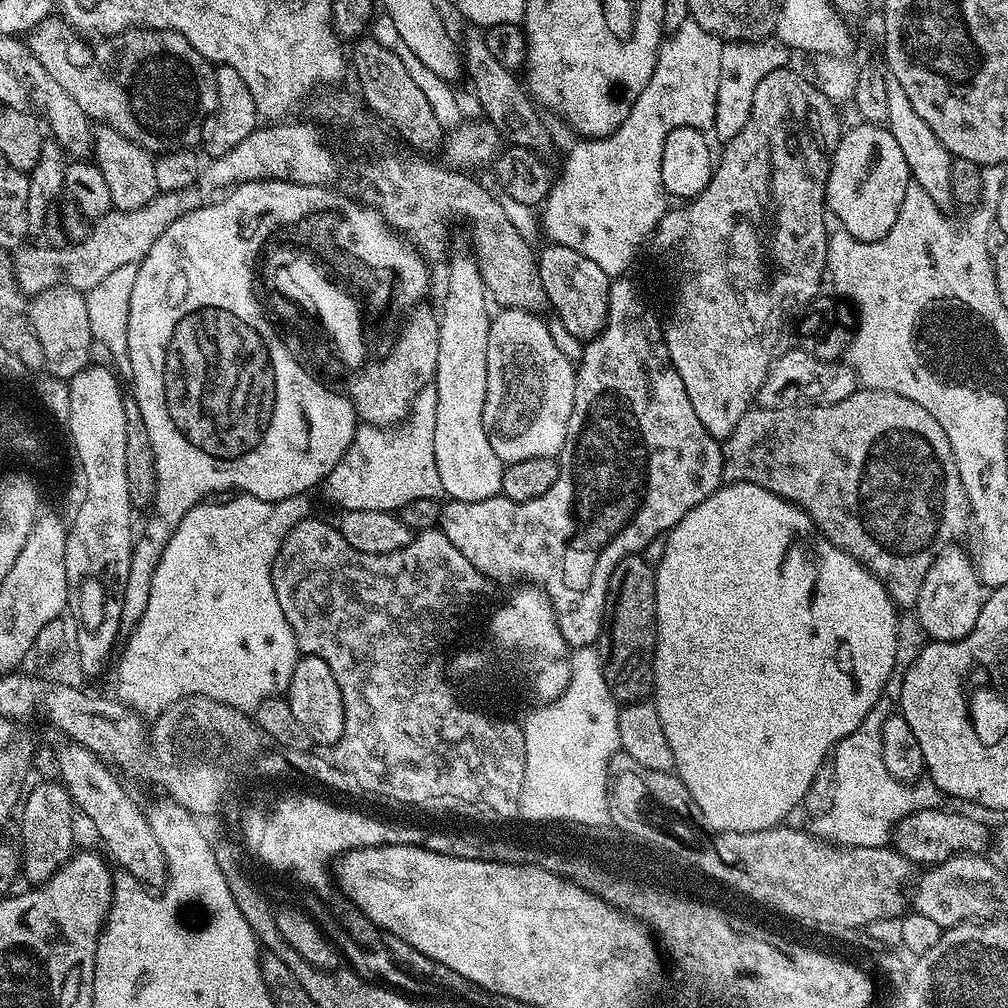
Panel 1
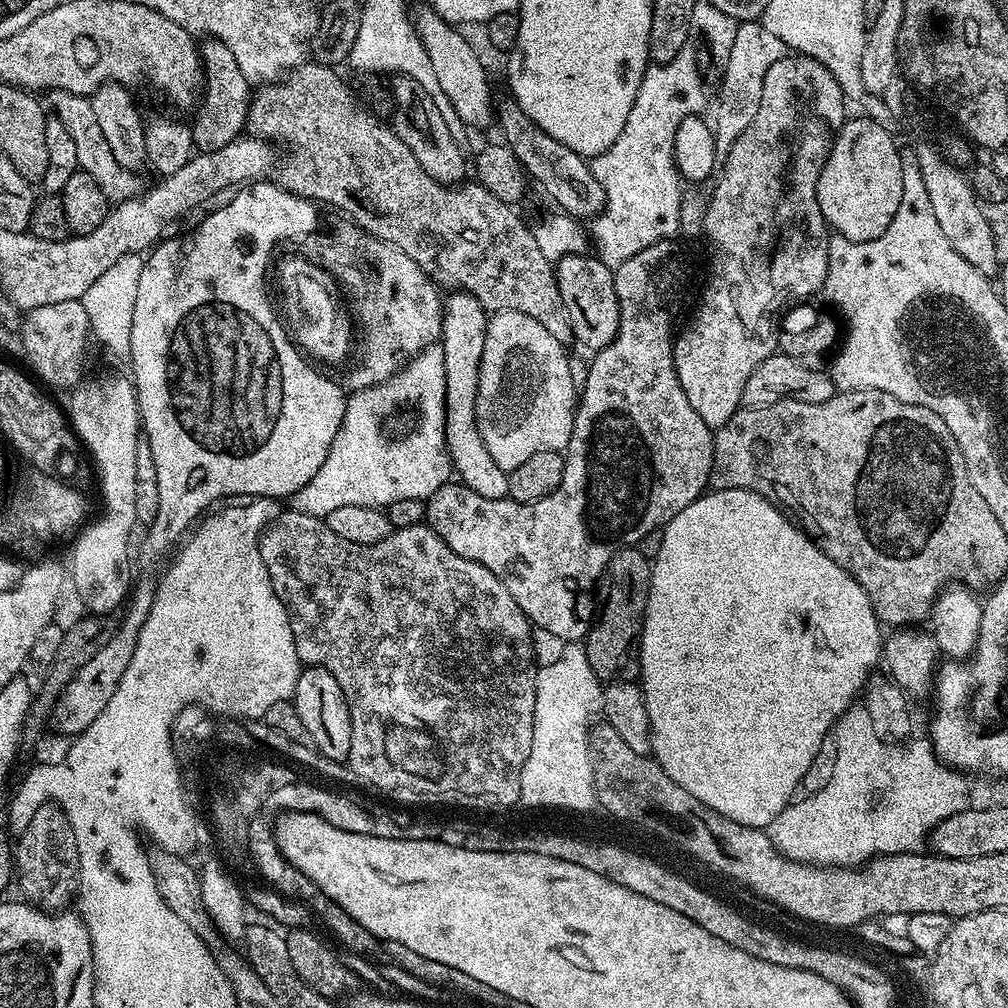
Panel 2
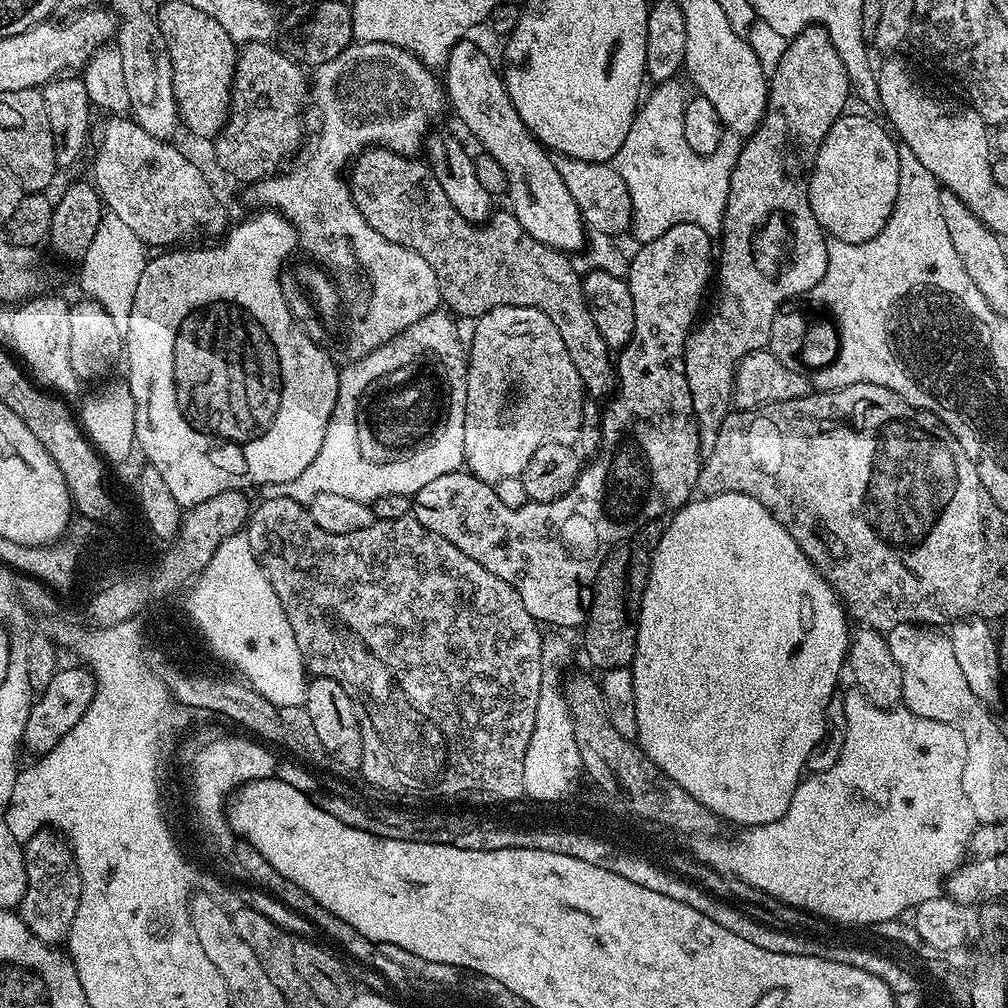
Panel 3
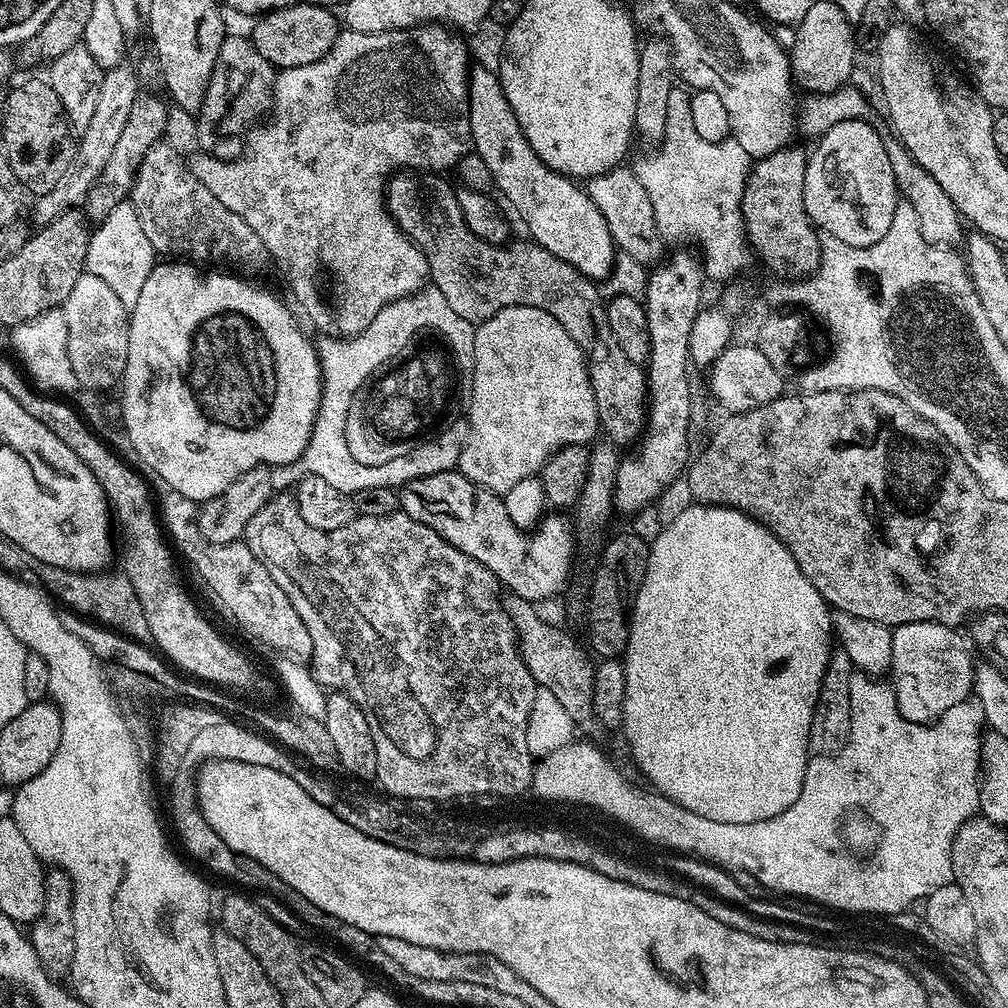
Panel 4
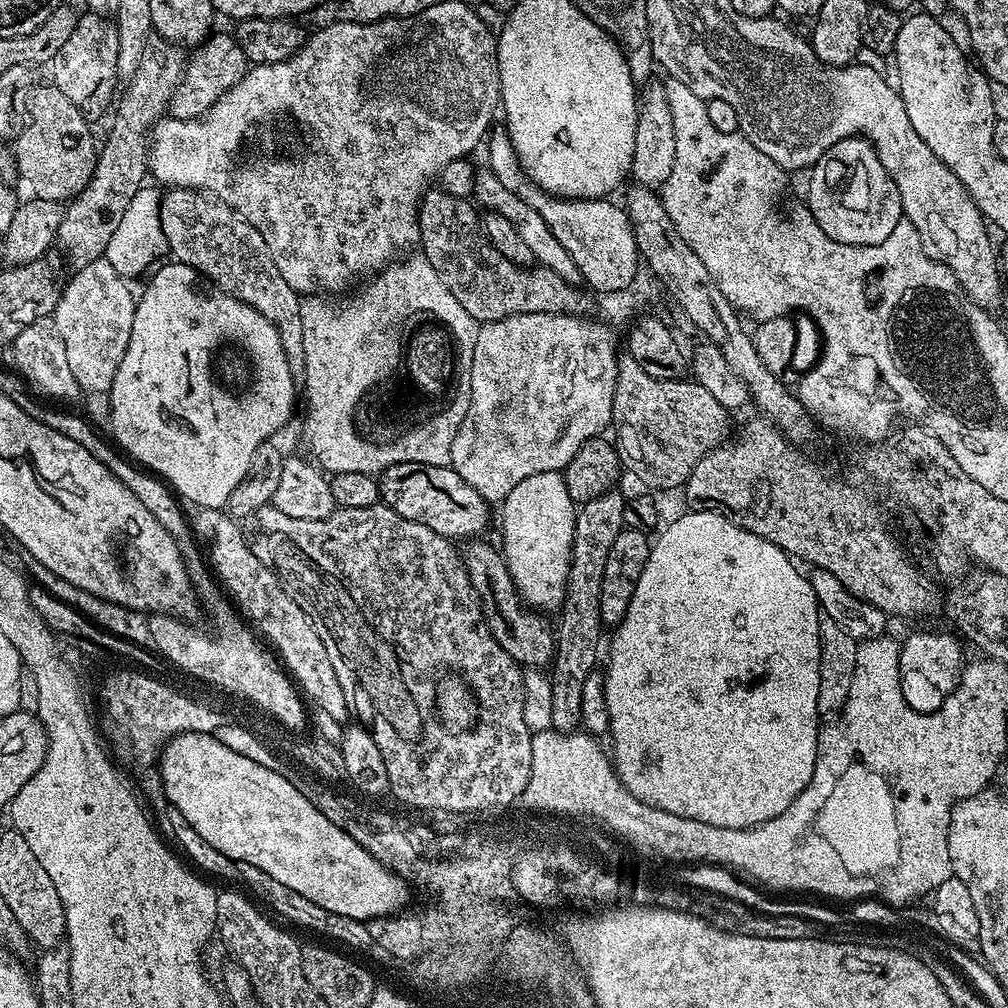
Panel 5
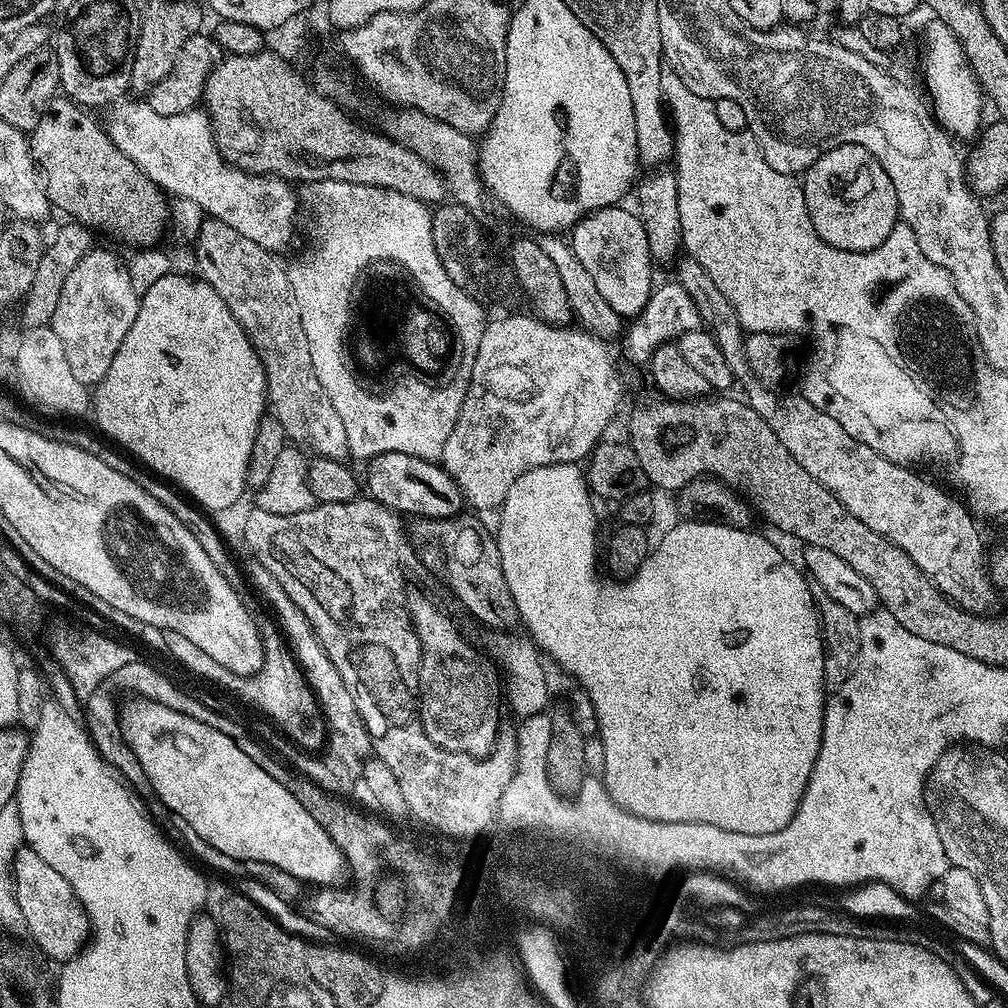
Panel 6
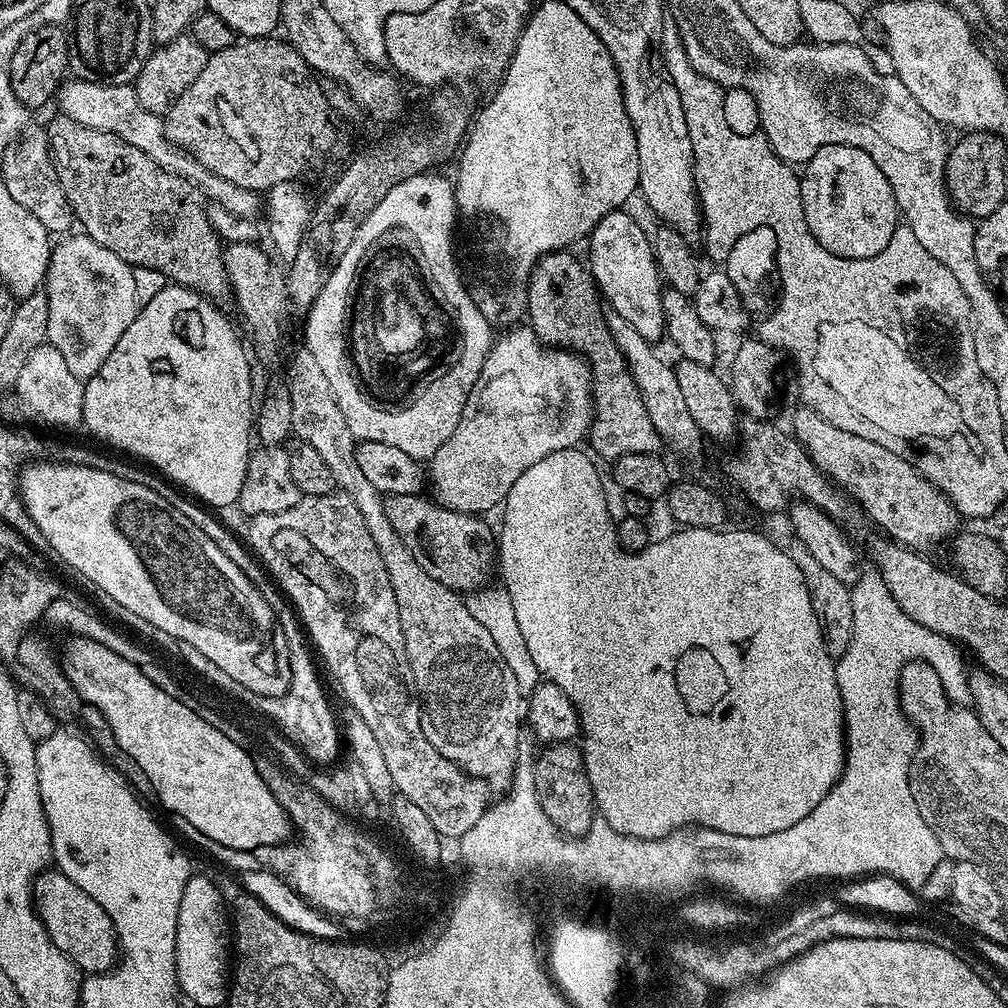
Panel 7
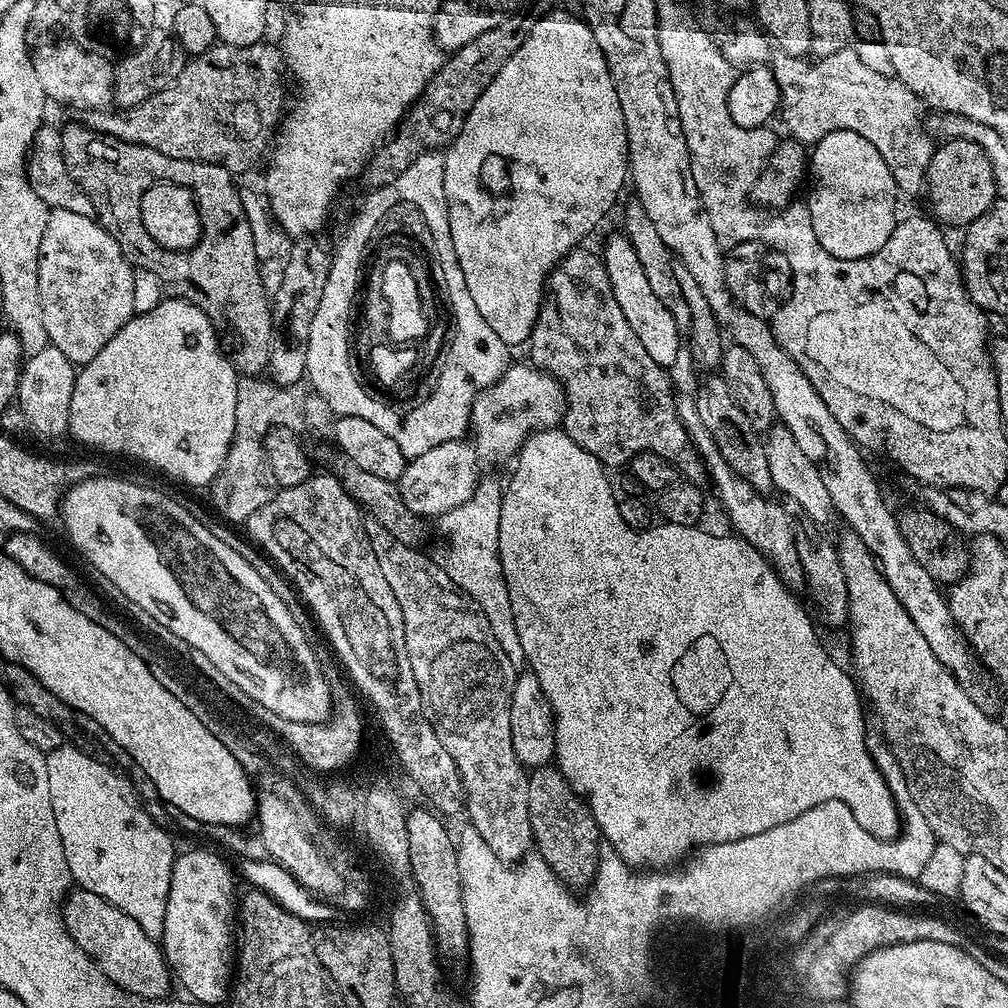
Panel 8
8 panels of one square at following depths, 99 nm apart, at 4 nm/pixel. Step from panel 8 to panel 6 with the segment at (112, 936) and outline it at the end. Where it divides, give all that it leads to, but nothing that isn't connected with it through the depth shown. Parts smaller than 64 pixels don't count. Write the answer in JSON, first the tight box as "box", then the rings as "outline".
{"box":[12,846,92,961],"outline":[[[22,846],[16,851],[16,860],[12,863],[12,889],[18,910],[22,910],[26,932],[50,959],[70,961],[89,943],[92,923],[72,893],[70,882],[66,882],[58,870],[42,862],[32,848]]]}

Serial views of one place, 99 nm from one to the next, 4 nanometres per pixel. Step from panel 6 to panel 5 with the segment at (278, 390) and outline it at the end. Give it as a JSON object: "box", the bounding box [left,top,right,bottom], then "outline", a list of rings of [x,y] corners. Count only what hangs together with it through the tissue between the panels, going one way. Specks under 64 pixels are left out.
{"box":[160,188,303,373],"outline":[[[168,188],[163,193],[160,216],[171,255],[212,281],[216,287],[246,302],[246,306],[254,306],[254,310],[258,310],[258,314],[265,316],[278,330],[282,350],[286,350],[293,373],[303,373],[301,297],[286,283],[286,278],[282,278],[278,266],[274,266],[274,258],[270,258],[262,234],[258,234],[258,230],[233,208],[194,188]]]}

